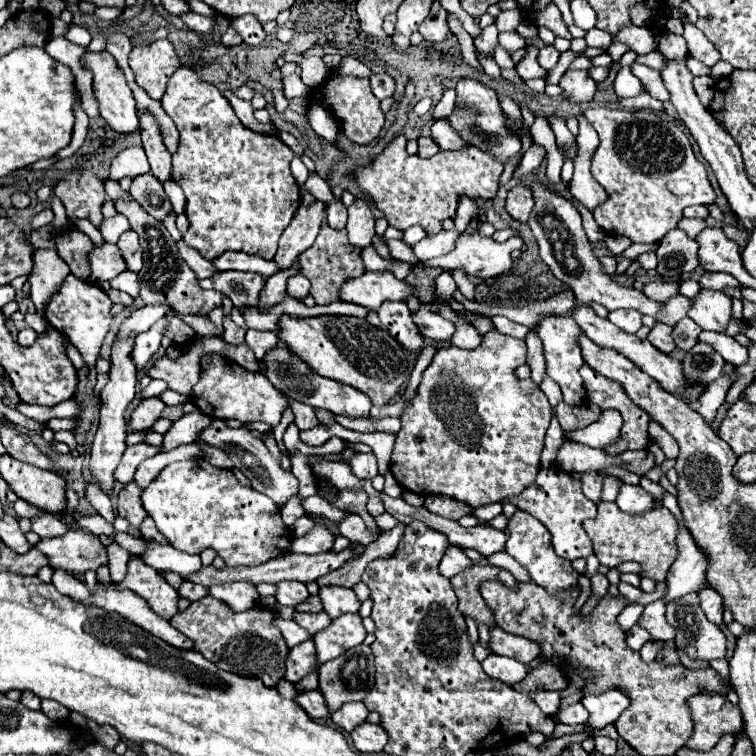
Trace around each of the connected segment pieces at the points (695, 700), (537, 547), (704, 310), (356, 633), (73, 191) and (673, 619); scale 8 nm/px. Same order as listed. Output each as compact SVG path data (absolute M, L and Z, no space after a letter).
M719 694L691 696L689 710L693 714L693 736L685 742L685 748L689 750L707 752L717 744L721 734L739 732L743 726L739 706L731 704Z
M517 510L507 524L507 532L509 532L509 538L505 542L505 552L511 554L529 572L531 580L539 584L541 588L545 588L551 596L557 596L559 590L571 590L579 584L577 582L579 572L571 566L571 560L565 560L553 552L551 534L537 518L529 516L527 512Z
M701 290L695 296L693 310L689 310L689 318L703 330L725 332L731 320L731 298L717 290Z
M343 614L331 622L329 628L317 632L313 636L317 648L317 664L325 664L349 648L355 648L365 638L365 628L361 624L359 614Z
M71 172L55 186L57 198L63 202L69 218L89 218L95 226L103 220L101 204L107 194L103 180L89 172Z
M687 594L687 596L679 598L677 602L671 602L667 606L667 622L677 632L673 644L679 650L683 650L691 660L707 660L709 662L709 660L723 660L725 658L725 654L727 654L727 638L719 630L719 626L715 626L715 624L711 624L707 620L703 610L699 608L697 594Z

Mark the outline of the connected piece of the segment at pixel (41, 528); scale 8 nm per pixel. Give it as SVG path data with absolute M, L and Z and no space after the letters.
M41 512L41 514L31 518L31 530L35 534L39 534L41 538L53 538L53 536L65 534L67 524L63 524L57 516L53 516L49 512Z

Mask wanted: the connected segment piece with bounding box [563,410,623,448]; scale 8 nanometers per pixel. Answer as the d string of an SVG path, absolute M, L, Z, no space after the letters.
M603 410L599 420L595 420L587 428L563 430L563 436L593 448L607 448L607 444L615 444L615 440L621 436L621 426L623 418L617 410Z

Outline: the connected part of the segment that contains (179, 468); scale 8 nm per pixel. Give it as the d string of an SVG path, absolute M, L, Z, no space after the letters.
M205 458L173 462L165 466L155 480L141 494L143 508L155 520L157 530L171 542L173 548L183 550L187 554L201 554L205 548L213 548L217 556L225 560L227 566L257 566L271 558L277 558L289 552L289 530L285 528L280 515L280 509L269 500L269 496L241 486L231 470L217 468L209 464Z

